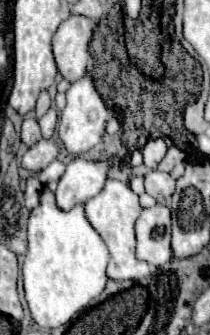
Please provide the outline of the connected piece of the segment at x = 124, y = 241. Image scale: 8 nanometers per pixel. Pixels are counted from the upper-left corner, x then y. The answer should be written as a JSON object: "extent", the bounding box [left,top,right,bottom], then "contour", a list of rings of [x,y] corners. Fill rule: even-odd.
{"extent":[84,178,148,280],"contour":[[[108,178],[104,190],[96,196],[90,198],[84,204],[86,210],[86,218],[92,224],[92,228],[102,236],[102,240],[106,242],[108,250],[110,250],[110,264],[108,264],[108,278],[112,280],[140,280],[148,276],[148,264],[142,260],[136,260],[134,256],[134,246],[136,246],[136,238],[134,238],[134,222],[140,216],[140,204],[138,204],[138,196],[130,190],[130,186],[126,182]]]}

